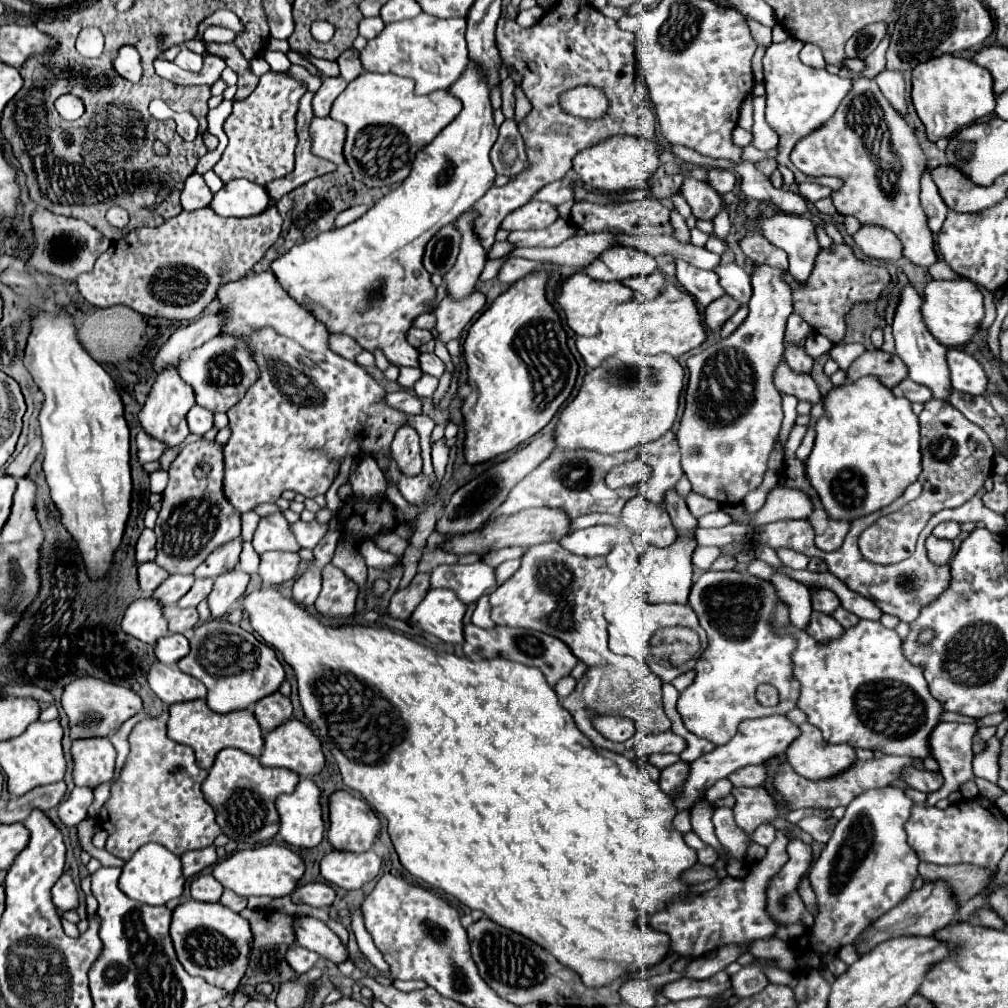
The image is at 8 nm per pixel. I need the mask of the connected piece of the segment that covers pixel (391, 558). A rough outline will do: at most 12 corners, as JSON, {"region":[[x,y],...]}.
{"region":[[371,539],[361,553],[369,567],[387,569],[397,563],[395,555],[379,549]]}

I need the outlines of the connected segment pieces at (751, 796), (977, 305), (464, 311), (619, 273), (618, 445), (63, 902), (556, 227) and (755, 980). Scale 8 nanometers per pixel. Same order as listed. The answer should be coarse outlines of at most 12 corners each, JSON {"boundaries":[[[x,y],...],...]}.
{"boundaries":[[[733,787],[735,821],[745,833],[777,819],[765,787]],[[965,279],[929,281],[921,315],[943,345],[977,333],[983,293]],[[479,291],[465,301],[445,297],[435,311],[441,341],[459,337],[485,305]],[[611,245],[581,271],[599,281],[651,275],[651,255]],[[671,355],[609,357],[561,411],[553,451],[613,455],[677,417]],[[69,873],[53,885],[53,903],[65,913],[79,907]],[[571,219],[545,229],[513,231],[515,247],[555,247],[579,229]],[[743,967],[731,977],[737,997],[751,997],[769,983],[757,967]]]}

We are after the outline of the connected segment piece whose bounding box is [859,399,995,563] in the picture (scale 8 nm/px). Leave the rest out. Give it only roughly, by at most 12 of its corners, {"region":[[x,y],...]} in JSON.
{"region":[[931,399],[919,415],[923,491],[859,537],[873,563],[907,559],[929,517],[981,491],[987,433]]}

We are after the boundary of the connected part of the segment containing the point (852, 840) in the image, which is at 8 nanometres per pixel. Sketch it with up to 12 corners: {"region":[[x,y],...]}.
{"region":[[893,785],[851,801],[809,871],[821,965],[909,893],[919,865]]}

